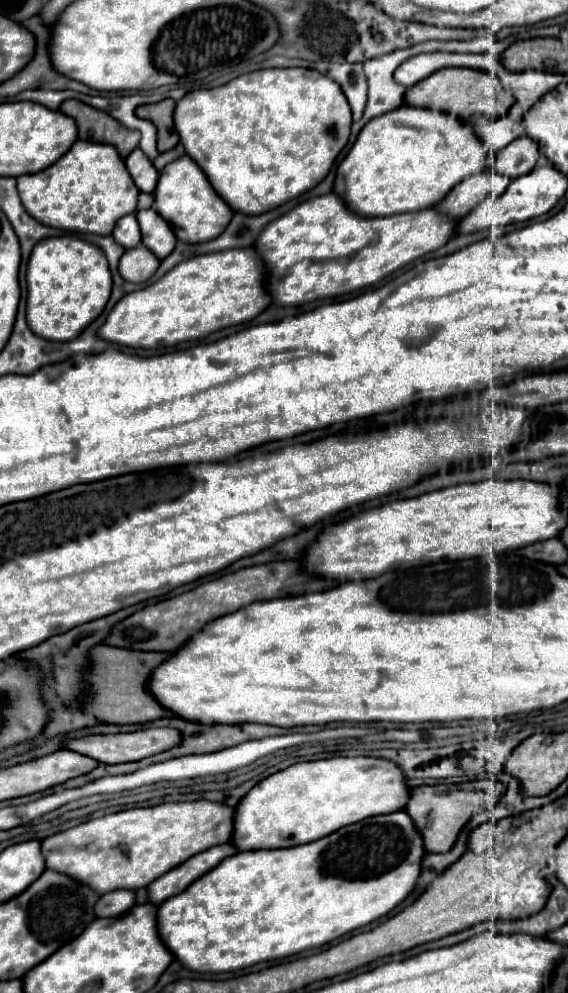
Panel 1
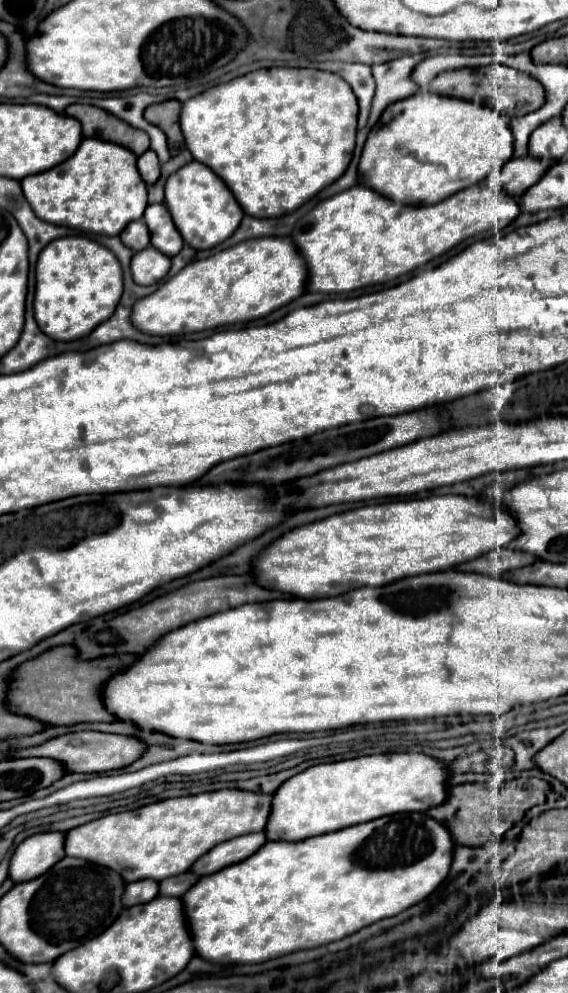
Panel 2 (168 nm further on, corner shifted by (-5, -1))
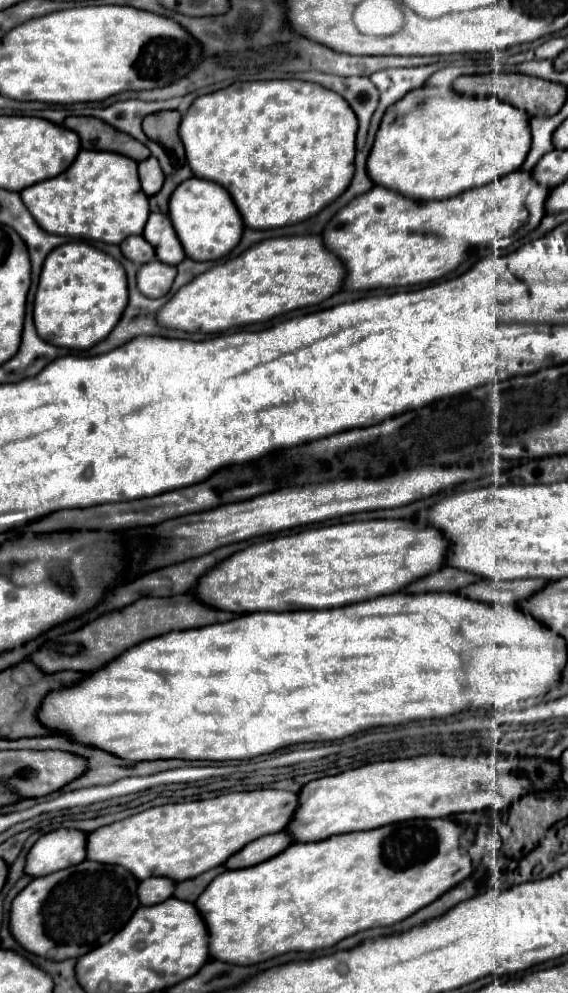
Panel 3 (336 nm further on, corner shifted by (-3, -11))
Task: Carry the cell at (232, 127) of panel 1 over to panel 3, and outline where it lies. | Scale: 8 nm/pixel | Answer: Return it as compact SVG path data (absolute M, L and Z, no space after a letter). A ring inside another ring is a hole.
M263 80L263 82L235 82L229 88L217 90L213 94L205 94L195 98L195 102L191 104L191 108L187 110L187 114L181 120L179 126L179 136L181 142L185 146L185 154L187 154L187 164L191 166L195 176L213 180L217 184L221 184L231 198L235 200L239 214L245 222L245 226L255 228L255 230L267 230L267 228L279 228L279 226L287 226L287 224L297 224L313 214L317 214L323 206L327 206L329 202L333 202L337 196L341 196L351 178L353 178L353 158L355 158L355 134L357 134L357 116L353 114L351 106L345 102L345 98L341 98L337 92L323 88L319 84L311 84L311 82L301 82L301 80Z

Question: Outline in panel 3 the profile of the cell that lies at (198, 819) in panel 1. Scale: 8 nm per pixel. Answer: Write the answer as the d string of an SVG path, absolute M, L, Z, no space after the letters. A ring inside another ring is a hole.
M283 790L233 792L203 802L165 804L87 834L87 860L123 866L139 882L155 876L181 882L219 866L229 854L241 850L241 846L281 832L295 808L297 794Z

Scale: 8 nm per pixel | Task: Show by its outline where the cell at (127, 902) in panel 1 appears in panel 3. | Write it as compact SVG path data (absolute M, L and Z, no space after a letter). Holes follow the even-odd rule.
M147 878L139 884L137 896L141 906L153 906L167 900L173 894L173 882L165 882L165 878Z

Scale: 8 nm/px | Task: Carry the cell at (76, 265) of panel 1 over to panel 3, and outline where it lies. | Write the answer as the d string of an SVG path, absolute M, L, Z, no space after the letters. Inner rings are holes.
M67 242L45 258L39 276L33 308L37 334L53 346L87 350L113 330L121 318L121 310L125 310L125 302L127 278L123 266L85 242Z

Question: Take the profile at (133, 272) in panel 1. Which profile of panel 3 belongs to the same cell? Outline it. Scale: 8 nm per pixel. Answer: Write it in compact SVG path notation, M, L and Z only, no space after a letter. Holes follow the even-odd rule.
M159 260L147 262L137 272L137 288L147 298L159 298L169 292L175 274L177 274L177 268L169 264L163 264Z

